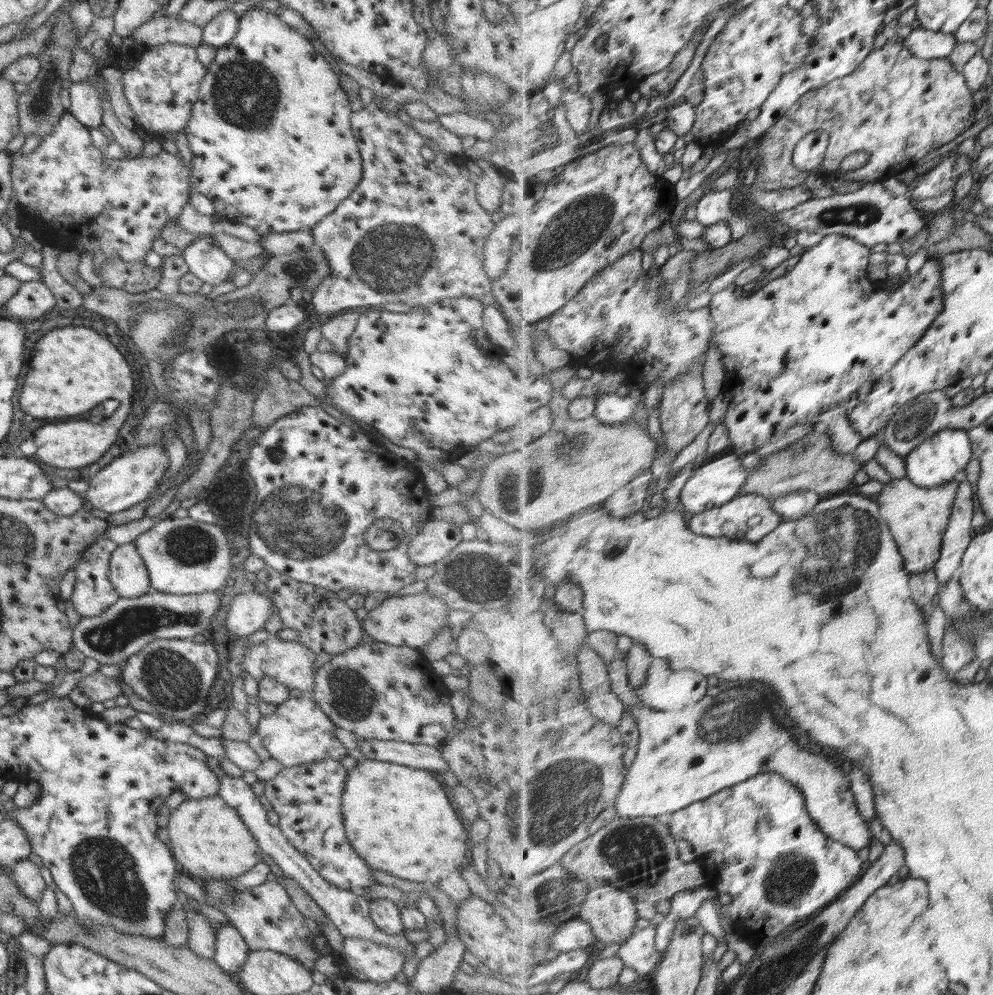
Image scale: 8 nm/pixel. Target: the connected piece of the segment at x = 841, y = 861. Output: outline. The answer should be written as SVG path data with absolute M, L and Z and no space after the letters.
M779 772L759 774L706 800L695 802L673 813L669 825L671 834L678 841L686 840L692 844L698 862L704 864L709 885L733 897L733 902L722 908L721 917L731 920L740 938L757 942L759 949L776 942L786 928L800 920L808 922L814 918L821 912L820 908L823 911L828 904L834 903L844 888L852 888L861 879L862 870L866 870L859 850L833 842L812 818L804 791Z

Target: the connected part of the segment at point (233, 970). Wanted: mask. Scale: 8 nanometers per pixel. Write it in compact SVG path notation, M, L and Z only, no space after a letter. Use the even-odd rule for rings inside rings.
M219 925L215 933L215 955L213 961L233 977L245 963L249 946L243 936L232 925Z

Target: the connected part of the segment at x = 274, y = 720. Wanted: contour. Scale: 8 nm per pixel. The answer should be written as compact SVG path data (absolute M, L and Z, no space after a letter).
M309 696L288 698L278 705L276 711L262 716L258 723L258 735L271 757L283 767L333 758L342 760L347 749L336 737L336 726L329 721L324 711Z

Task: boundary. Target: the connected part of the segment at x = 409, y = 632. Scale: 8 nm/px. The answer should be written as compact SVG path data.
M428 591L410 596L391 596L384 600L378 607L369 610L364 620L361 620L363 633L374 641L394 646L410 646L412 649L421 650L422 646L429 645L436 633L446 624L448 617L446 604L440 598L430 596Z

